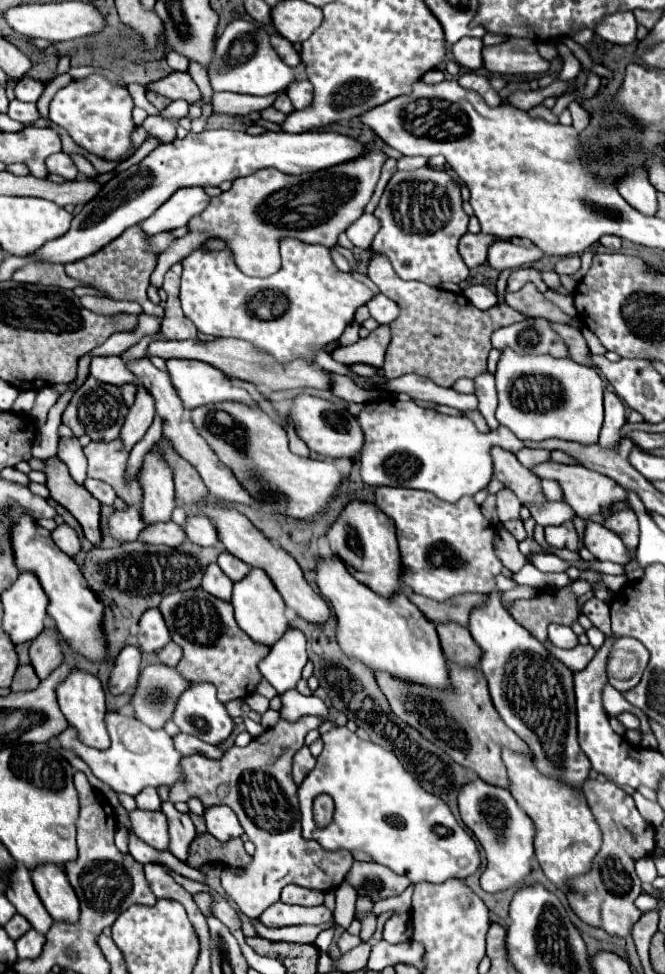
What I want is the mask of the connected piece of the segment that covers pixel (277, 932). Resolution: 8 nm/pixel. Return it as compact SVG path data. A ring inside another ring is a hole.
M252 920L252 924L258 930L258 934L268 938L268 940L298 942L298 944L308 944L310 942L312 944L322 930L328 930L334 924L334 920L330 920L326 924L320 924L320 926L288 926L288 928L268 928L260 920Z

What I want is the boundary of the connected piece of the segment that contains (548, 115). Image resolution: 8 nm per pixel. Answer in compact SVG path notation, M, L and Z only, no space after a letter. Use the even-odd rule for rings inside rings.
M536 106L536 108L532 108L530 112L528 112L532 118L542 118L542 120L546 120L546 122L550 122L550 124L558 124L558 118L546 108L546 106Z

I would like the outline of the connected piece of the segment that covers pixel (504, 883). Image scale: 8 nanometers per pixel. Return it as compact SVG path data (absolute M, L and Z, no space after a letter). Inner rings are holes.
M472 778L468 784L464 784L464 788L460 788L458 810L462 822L480 840L488 858L488 866L480 878L482 890L494 894L518 882L524 882L524 878L532 870L530 860L534 856L534 824L528 814L516 804L510 790L492 786L480 778Z

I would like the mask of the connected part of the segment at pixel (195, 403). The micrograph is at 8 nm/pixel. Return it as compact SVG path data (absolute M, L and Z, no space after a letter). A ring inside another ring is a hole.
M166 360L166 368L168 368L170 380L172 380L172 386L174 386L178 398L182 400L184 408L188 408L188 410L204 406L204 404L224 402L224 400L256 404L244 388L232 386L232 382L228 380L228 376L224 372L220 372L218 368L214 368L214 366L206 364L206 362L198 362L198 360Z

